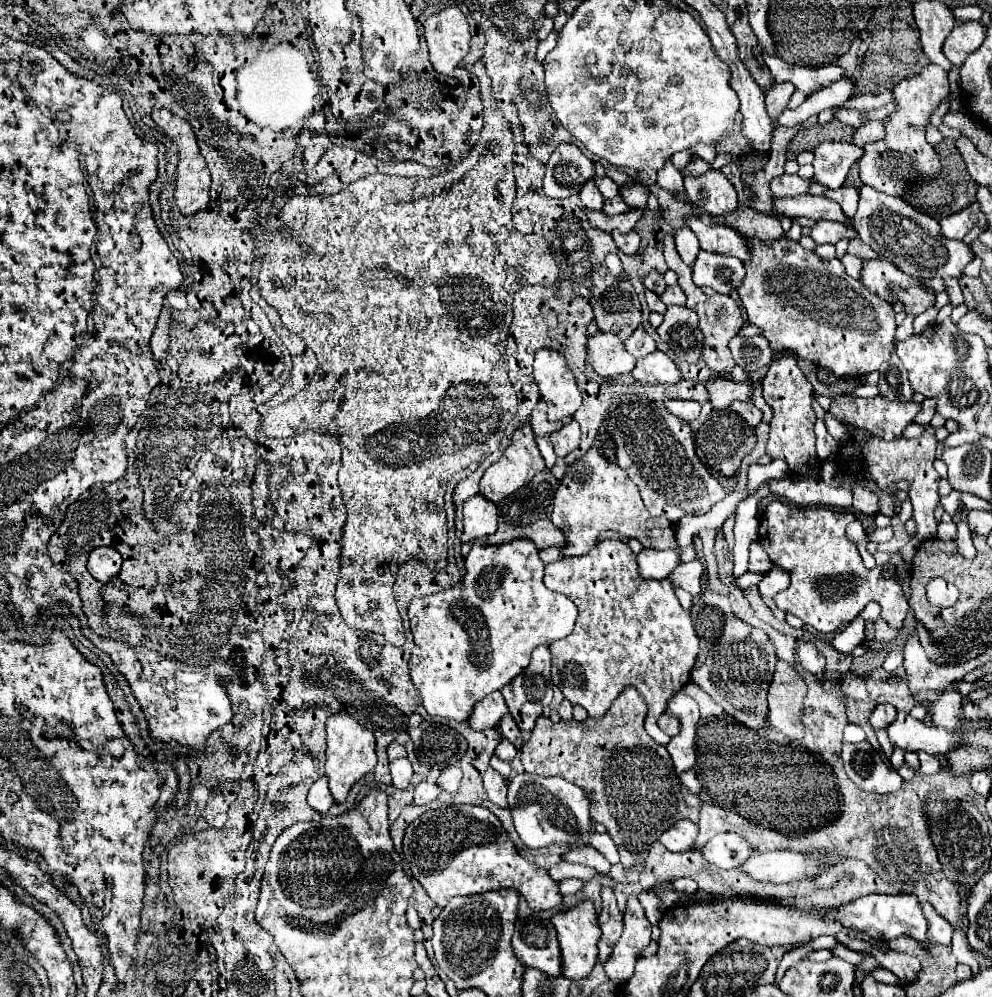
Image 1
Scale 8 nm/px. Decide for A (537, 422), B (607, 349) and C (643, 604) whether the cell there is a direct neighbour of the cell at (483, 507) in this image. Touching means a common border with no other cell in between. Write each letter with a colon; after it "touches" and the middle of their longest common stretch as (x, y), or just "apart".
A: apart
B: apart
C: apart

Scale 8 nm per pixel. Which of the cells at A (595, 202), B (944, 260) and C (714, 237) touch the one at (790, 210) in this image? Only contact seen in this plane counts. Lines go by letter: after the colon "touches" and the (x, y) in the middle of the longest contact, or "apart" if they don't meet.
A: apart
B: touches (852, 223)
C: apart

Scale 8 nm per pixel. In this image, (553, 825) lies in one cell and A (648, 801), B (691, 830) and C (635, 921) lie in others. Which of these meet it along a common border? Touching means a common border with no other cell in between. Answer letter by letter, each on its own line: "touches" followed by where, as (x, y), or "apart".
A: touches (569, 782)
B: apart
C: apart

